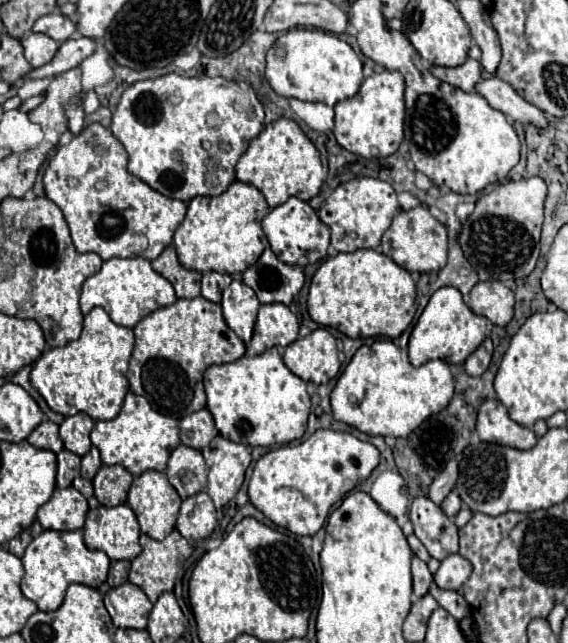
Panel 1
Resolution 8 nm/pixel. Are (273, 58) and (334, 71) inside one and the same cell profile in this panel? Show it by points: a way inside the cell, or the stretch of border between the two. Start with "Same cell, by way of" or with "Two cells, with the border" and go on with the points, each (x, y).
Same cell, by way of (310, 71)

